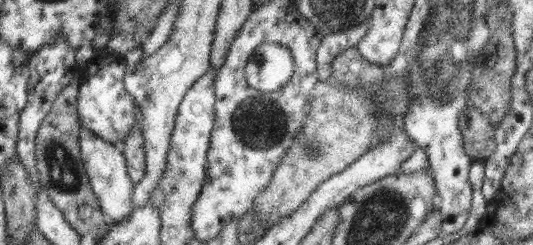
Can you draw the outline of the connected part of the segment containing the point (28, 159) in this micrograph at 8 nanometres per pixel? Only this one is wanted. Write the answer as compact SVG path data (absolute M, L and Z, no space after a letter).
M58 34L58 36L54 38L53 44L43 44L39 50L35 51L33 55L28 58L30 80L27 90L27 105L21 112L18 123L19 131L16 152L18 152L18 159L26 168L28 176L30 176L30 180L37 182L38 189L41 189L41 184L38 172L36 171L36 156L34 153L37 132L41 122L43 122L44 116L51 110L53 102L57 99L59 92L67 87L80 72L81 66L75 63L74 56L74 50L70 47L66 36Z

